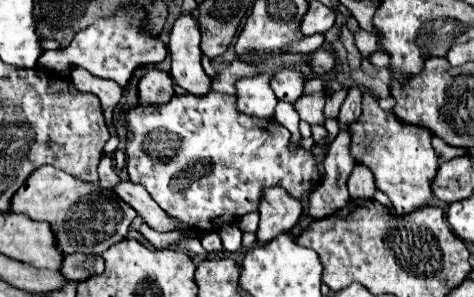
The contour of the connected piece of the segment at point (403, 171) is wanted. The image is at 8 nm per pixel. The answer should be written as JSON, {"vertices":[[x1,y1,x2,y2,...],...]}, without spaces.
{"vertices":[[364,92,362,116,352,130,352,156,360,164,372,168,376,176,378,190,382,190,394,204,394,212,404,216,422,206,436,202,432,192,432,180,440,168,438,154,430,144,430,132,410,124,400,124,400,120,378,106,376,98,370,92]]}

